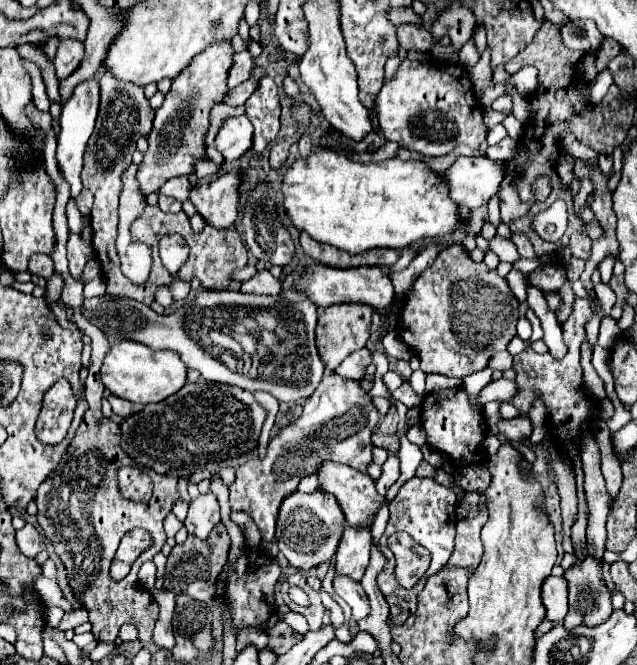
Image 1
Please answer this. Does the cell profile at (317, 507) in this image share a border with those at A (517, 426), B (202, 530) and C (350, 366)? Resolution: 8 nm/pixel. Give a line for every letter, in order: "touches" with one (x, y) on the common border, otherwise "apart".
A: apart
B: apart
C: apart

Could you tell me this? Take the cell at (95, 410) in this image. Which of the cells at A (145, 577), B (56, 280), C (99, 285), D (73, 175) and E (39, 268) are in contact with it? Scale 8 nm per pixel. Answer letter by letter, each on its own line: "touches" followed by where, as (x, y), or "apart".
A: touches (141, 584)
B: touches (64, 283)
C: touches (82, 291)
D: touches (60, 168)
E: touches (53, 263)

